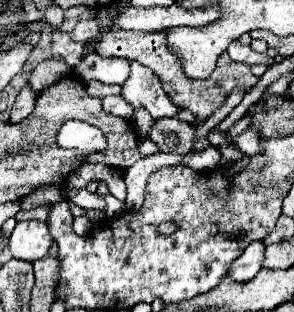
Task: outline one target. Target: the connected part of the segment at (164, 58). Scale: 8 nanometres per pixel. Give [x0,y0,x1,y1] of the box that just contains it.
[96,30,258,121]

